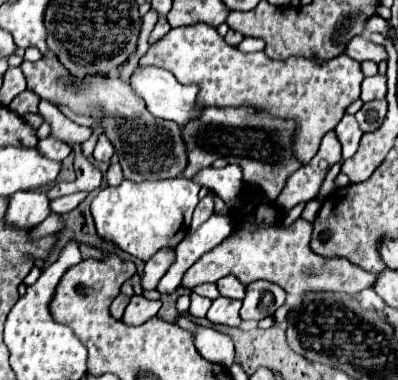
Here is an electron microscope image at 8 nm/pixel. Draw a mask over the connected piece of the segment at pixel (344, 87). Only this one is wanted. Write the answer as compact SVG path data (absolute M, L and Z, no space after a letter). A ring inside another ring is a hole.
M205 23L171 29L161 41L157 41L139 60L139 66L163 67L175 75L179 83L197 83L201 87L201 103L207 107L237 107L253 105L267 109L277 117L289 117L299 123L295 133L293 153L303 163L309 161L323 139L345 115L345 109L359 99L359 87L363 81L361 67L347 55L339 55L329 63L313 63L311 59L287 59L273 61L263 53L241 53L231 47L223 37Z

